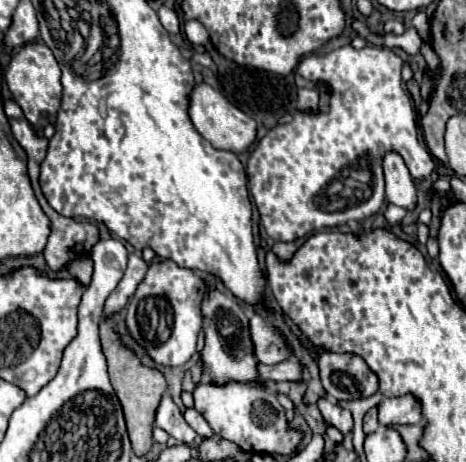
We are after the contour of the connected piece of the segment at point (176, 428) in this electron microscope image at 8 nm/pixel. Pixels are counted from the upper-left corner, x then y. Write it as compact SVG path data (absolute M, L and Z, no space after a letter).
M170 394L162 396L162 402L156 414L156 426L160 426L170 436L174 436L178 442L184 442L184 444L194 444L198 438L198 434L194 434L194 430L182 418L180 408L174 404Z

